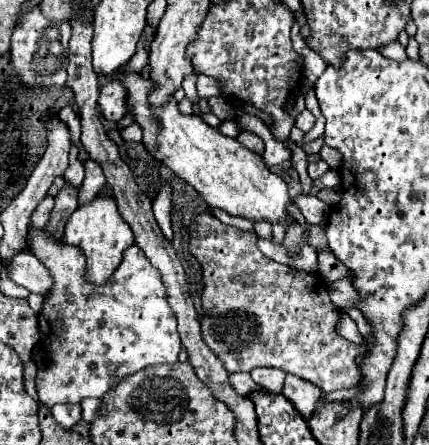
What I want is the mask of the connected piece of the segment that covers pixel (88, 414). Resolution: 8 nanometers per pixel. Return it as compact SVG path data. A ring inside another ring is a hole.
M86 398L82 402L82 418L86 422L92 422L98 416L98 406L100 406L100 400L98 398Z

